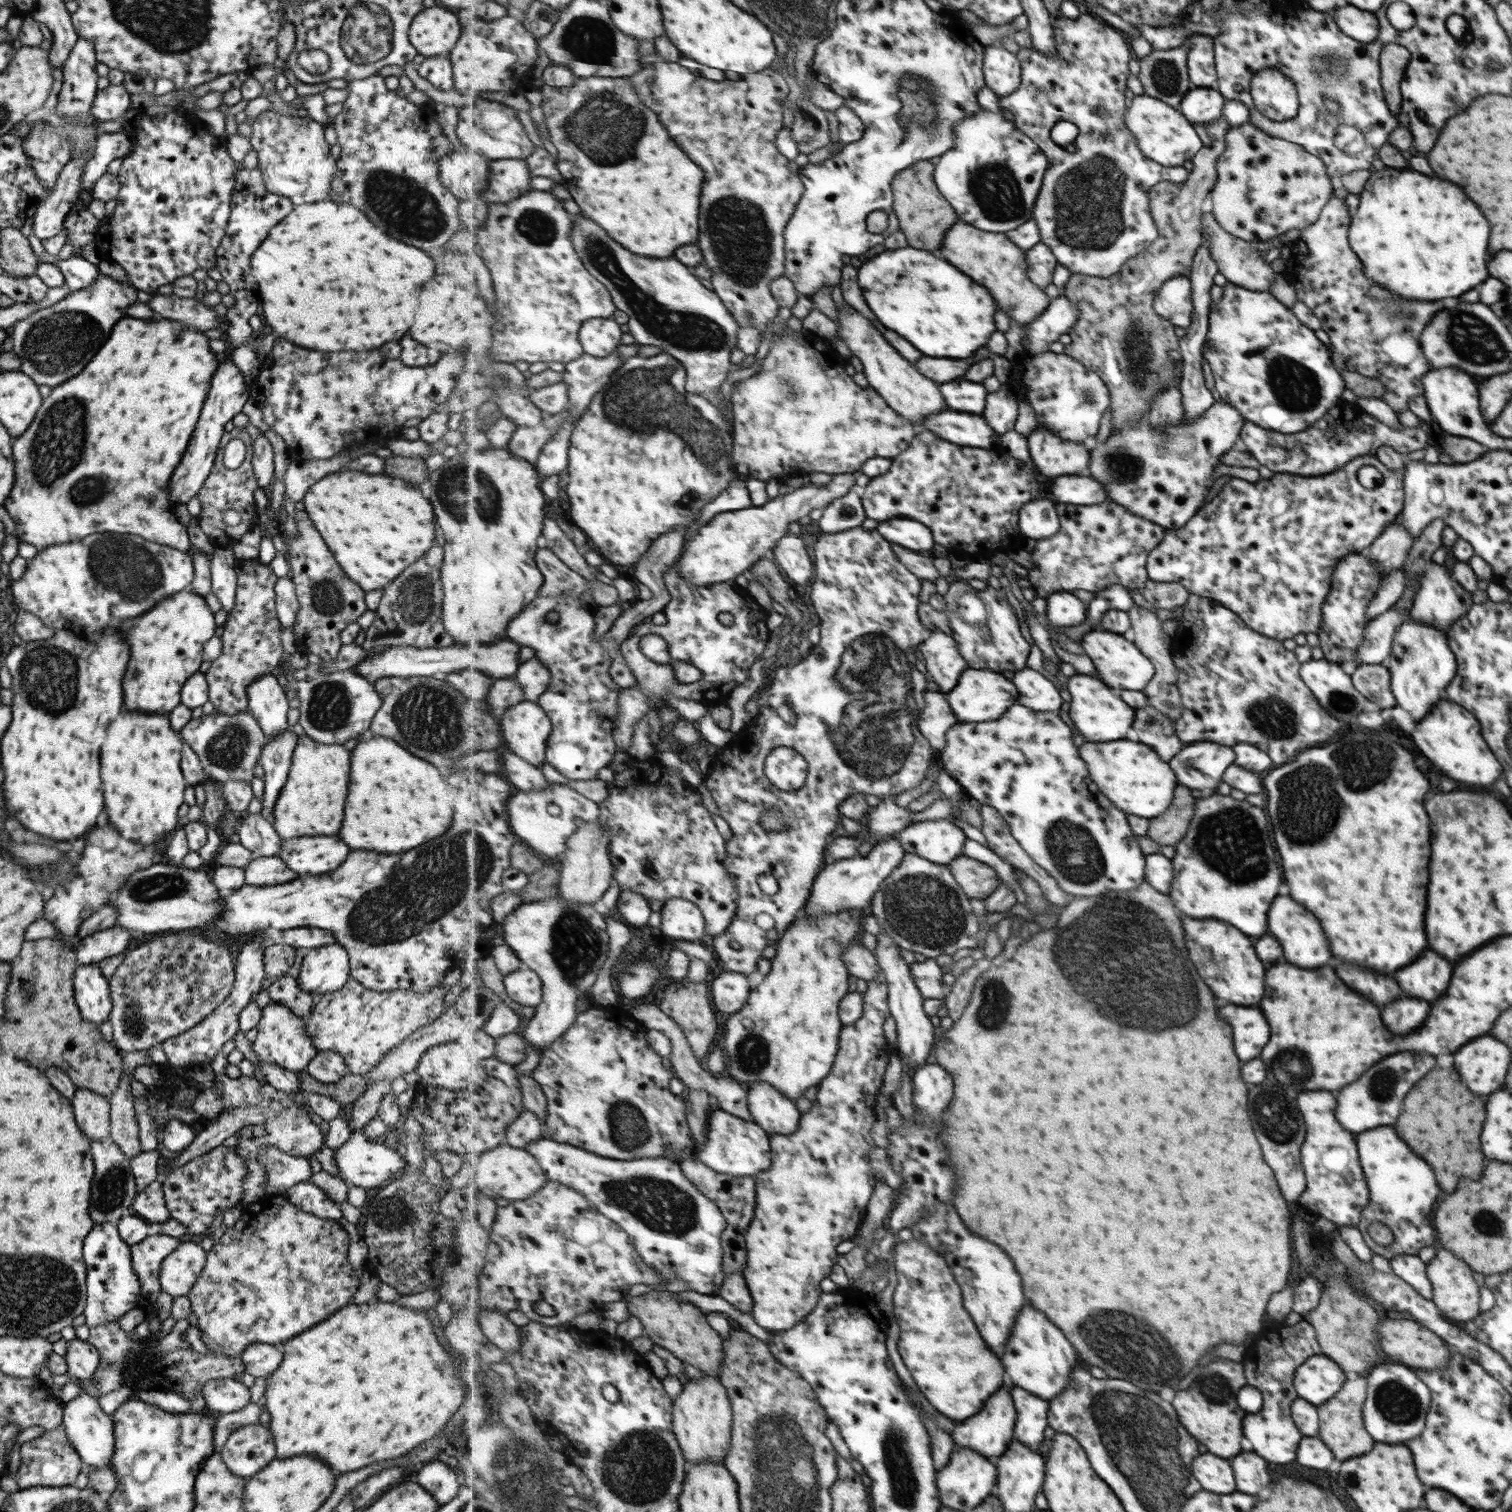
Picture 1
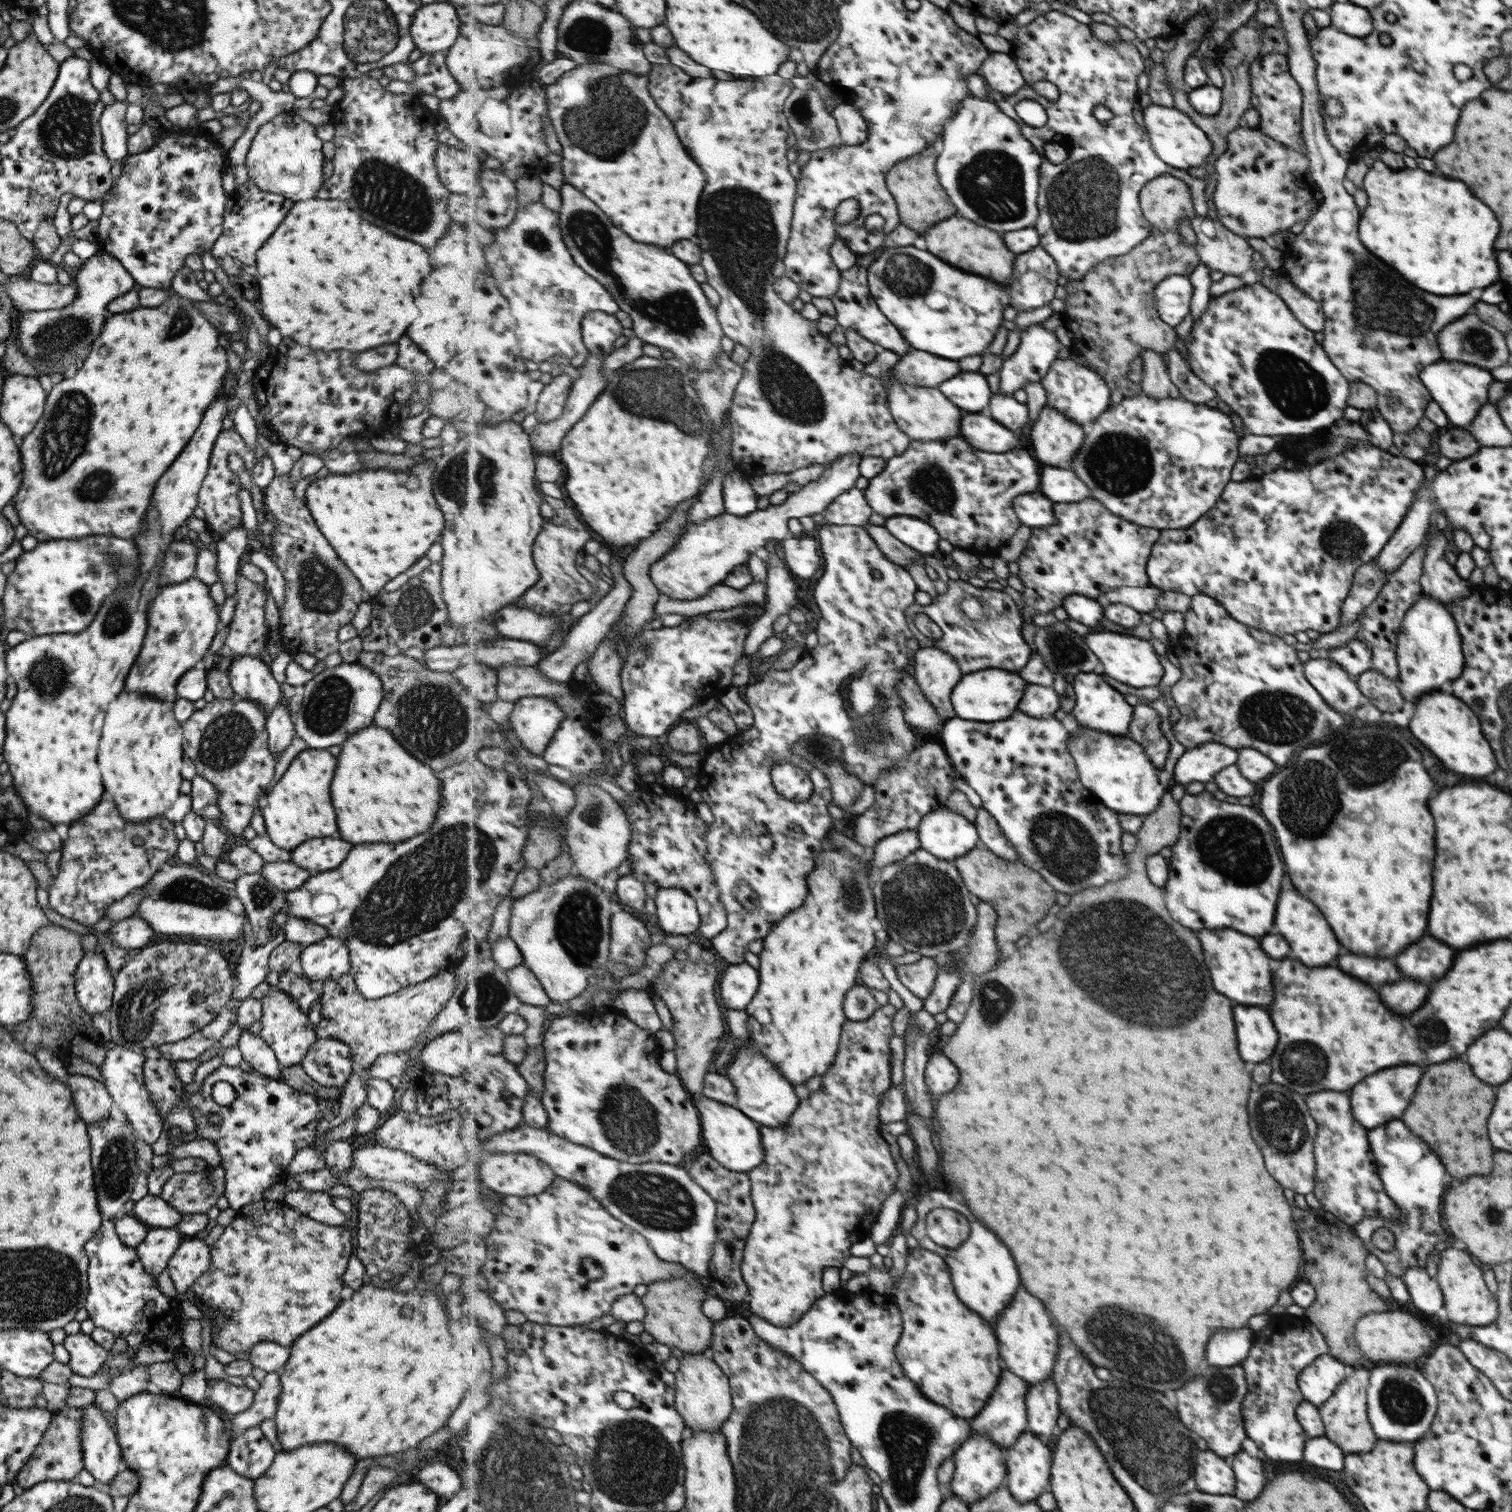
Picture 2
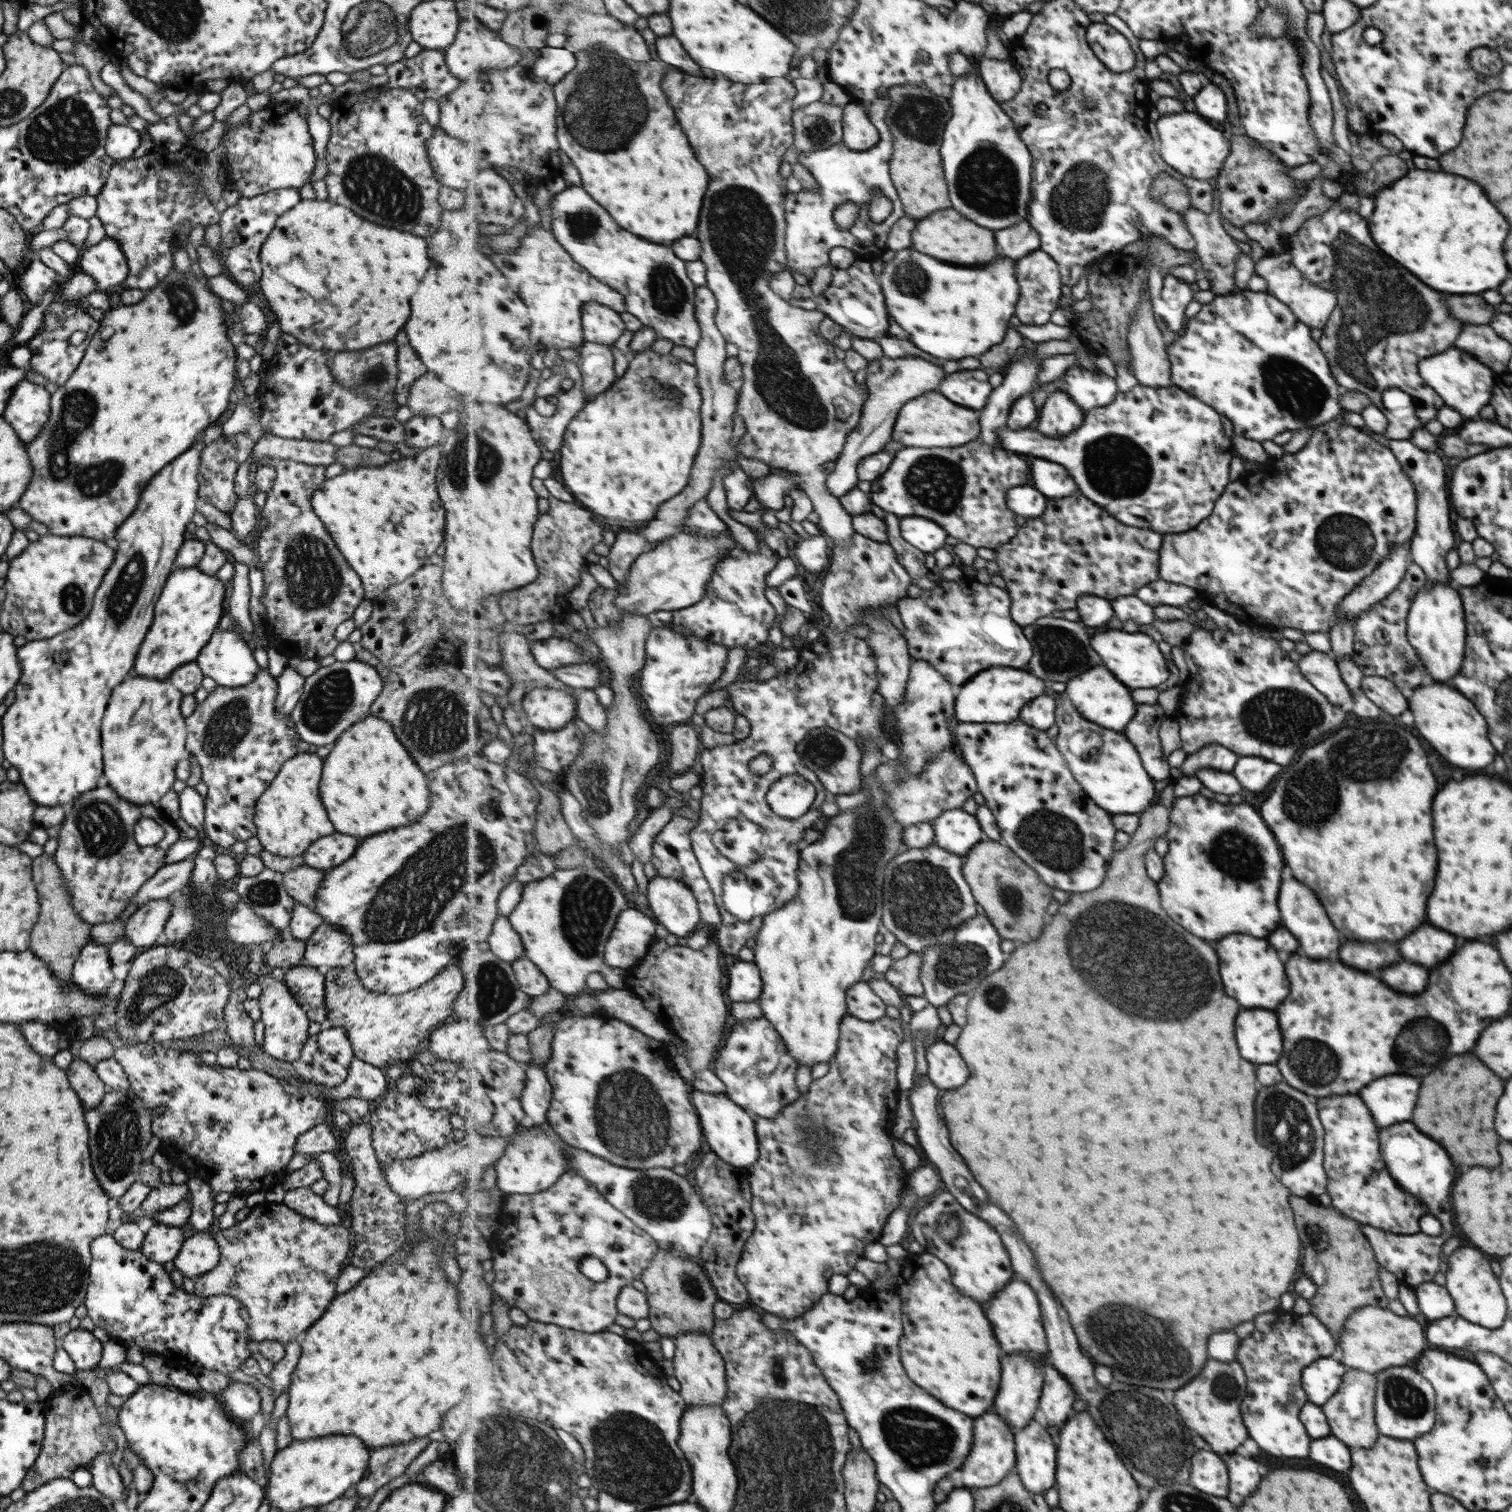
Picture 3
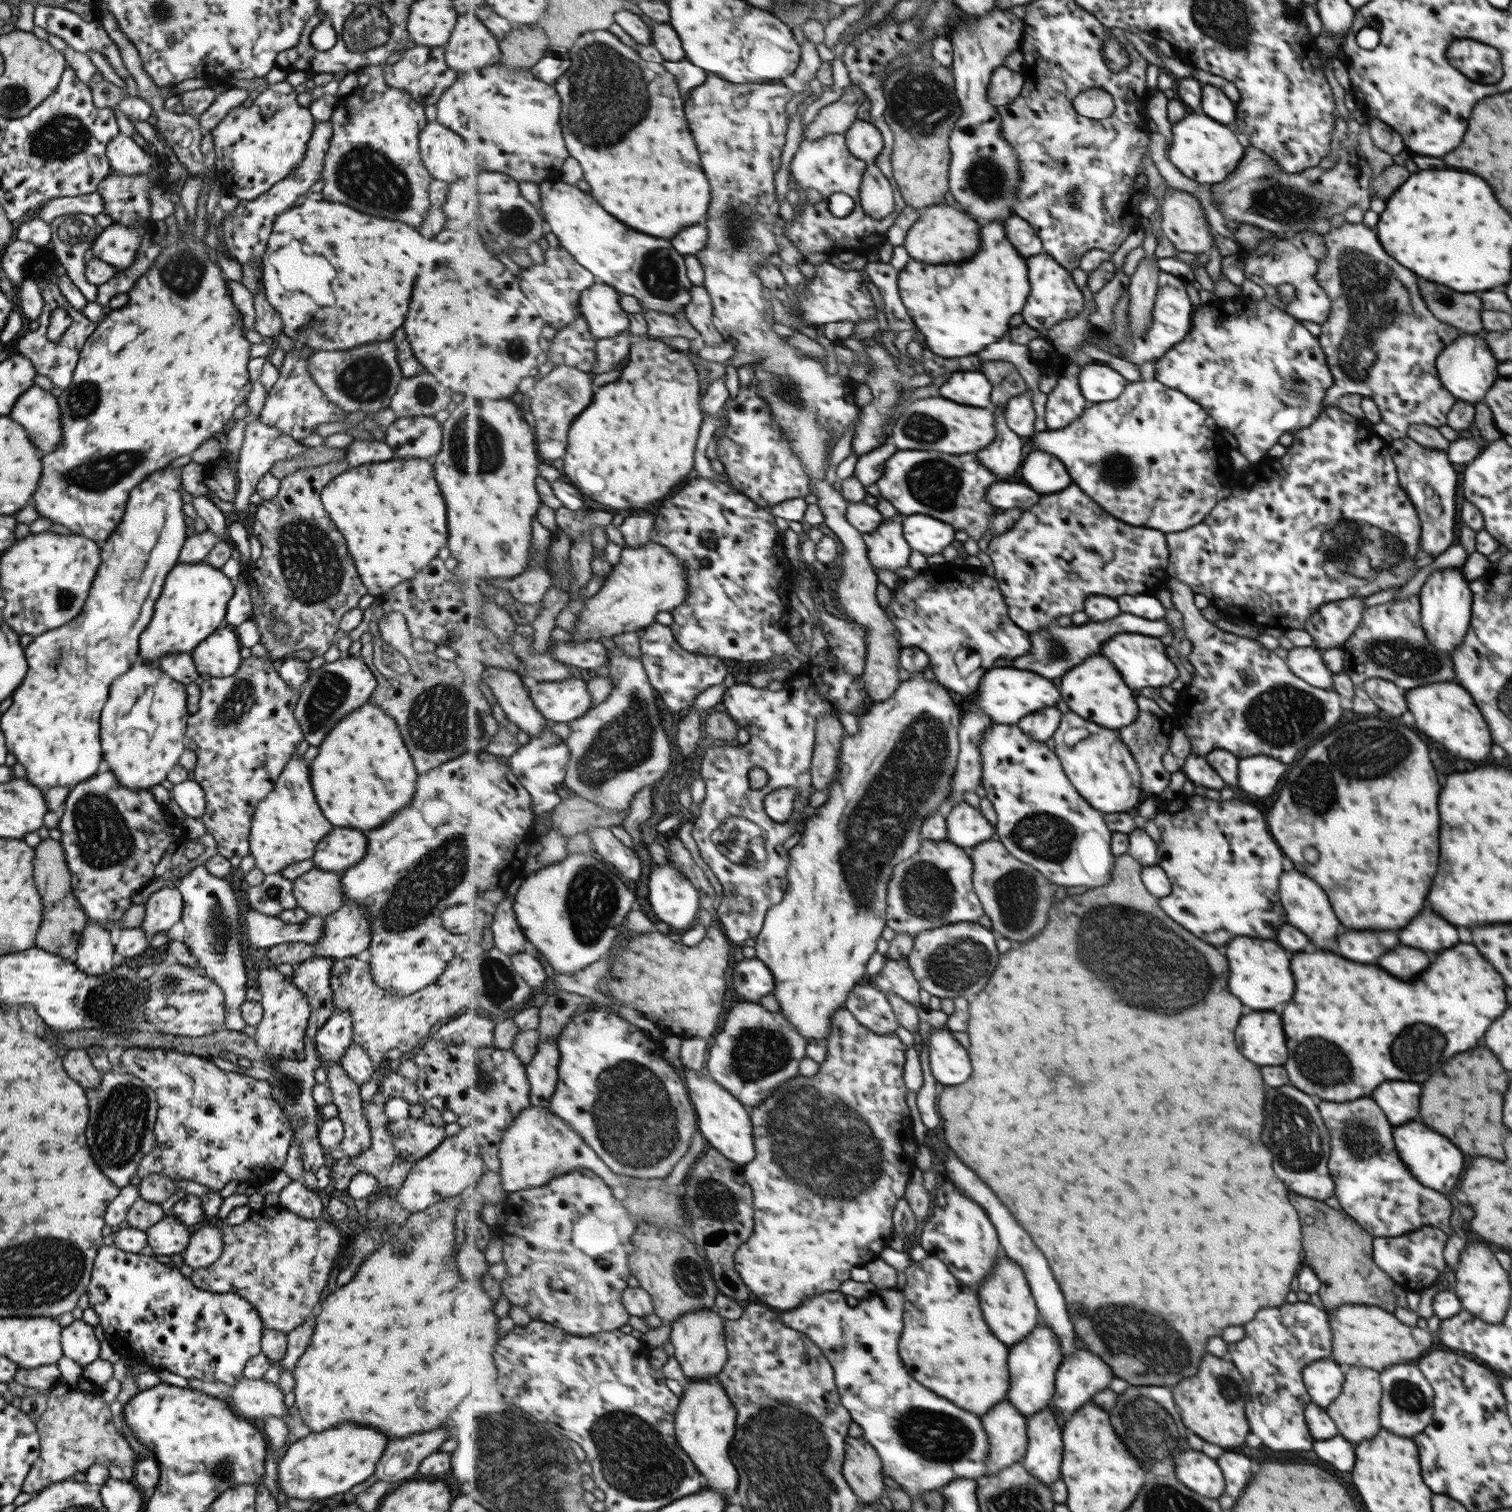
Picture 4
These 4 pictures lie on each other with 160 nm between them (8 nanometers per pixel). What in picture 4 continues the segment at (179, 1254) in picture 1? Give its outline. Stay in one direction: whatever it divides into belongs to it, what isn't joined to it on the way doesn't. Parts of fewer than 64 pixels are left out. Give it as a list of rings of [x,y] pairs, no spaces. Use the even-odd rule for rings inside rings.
[[[205,1226],[190,1234],[181,1256],[183,1264],[192,1269],[205,1268],[220,1257],[222,1250],[222,1233],[215,1227]]]

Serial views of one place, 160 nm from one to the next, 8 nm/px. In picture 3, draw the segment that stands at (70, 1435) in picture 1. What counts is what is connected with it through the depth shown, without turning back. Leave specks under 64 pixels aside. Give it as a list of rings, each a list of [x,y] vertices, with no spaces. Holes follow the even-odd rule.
[[[99,1453],[91,1461],[89,1473],[92,1475],[91,1486],[111,1502],[123,1501],[123,1484],[118,1471],[110,1461],[113,1453]]]

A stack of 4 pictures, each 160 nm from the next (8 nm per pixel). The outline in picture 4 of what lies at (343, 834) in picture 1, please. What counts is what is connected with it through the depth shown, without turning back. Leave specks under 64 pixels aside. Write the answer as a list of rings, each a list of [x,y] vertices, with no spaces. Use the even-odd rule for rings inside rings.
[[[364,702],[340,718],[326,736],[308,769],[317,806],[333,826],[373,830],[411,800],[415,770],[409,752],[401,742],[395,720],[387,718],[378,706]]]

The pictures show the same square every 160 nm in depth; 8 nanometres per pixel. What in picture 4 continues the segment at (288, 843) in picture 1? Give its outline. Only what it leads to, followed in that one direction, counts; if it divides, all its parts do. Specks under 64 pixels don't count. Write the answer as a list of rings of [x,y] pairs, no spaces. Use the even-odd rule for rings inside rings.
[[[333,828],[315,846],[311,860],[314,868],[327,872],[342,872],[355,866],[365,854],[365,836],[359,830]]]

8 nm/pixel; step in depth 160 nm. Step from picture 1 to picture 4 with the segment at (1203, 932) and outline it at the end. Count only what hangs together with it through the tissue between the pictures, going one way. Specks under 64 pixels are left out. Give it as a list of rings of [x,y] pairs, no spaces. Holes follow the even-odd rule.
[[[1235,938],[1231,946],[1225,950],[1227,958],[1231,958],[1231,994],[1253,1010],[1273,1010],[1289,1002],[1293,996],[1293,978],[1289,972],[1289,958],[1285,950],[1271,940],[1261,938]]]

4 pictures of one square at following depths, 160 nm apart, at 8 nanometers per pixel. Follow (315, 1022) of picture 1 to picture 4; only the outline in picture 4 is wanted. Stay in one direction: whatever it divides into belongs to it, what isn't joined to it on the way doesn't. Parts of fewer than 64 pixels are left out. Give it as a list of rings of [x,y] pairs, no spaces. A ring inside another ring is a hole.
[[[355,957],[335,960],[329,970],[334,1010],[343,1010],[349,1014],[352,1020],[352,1042],[367,1053],[372,1063],[384,1065],[387,1050],[395,1048],[401,1053],[407,1053],[423,1041],[428,1029],[436,1022],[451,1020],[460,1012],[467,1011],[470,1004],[479,1004],[477,990],[475,996],[469,996],[469,990],[465,990],[461,972],[463,964],[464,957],[454,957],[447,962],[443,973],[434,982],[409,996],[397,996],[387,994],[387,990],[375,986],[367,962],[361,962]]]

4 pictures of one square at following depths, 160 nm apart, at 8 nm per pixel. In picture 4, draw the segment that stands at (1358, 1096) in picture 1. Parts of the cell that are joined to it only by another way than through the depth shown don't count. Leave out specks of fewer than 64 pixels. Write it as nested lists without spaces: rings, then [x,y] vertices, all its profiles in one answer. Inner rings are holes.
[[[1403,1080],[1383,1082],[1383,1086],[1379,1086],[1379,1090],[1371,1094],[1371,1098],[1375,1098],[1375,1102],[1379,1102],[1383,1110],[1387,1110],[1387,1118],[1391,1118],[1395,1126],[1399,1126],[1417,1116],[1419,1084]]]

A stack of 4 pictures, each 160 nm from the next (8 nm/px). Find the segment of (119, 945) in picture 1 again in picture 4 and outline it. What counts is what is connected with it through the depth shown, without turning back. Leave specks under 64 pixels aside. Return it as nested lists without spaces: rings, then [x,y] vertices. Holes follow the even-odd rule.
[[[161,887],[151,893],[144,902],[144,917],[139,926],[144,930],[147,944],[155,933],[166,932],[169,930],[169,928],[180,919],[181,911],[182,896],[175,887]]]

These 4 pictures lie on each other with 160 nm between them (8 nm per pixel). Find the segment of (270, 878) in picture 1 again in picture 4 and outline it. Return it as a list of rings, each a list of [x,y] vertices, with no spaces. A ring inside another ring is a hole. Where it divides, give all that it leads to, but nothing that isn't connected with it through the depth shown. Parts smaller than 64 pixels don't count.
[[[311,869],[291,880],[296,906],[310,916],[326,917],[344,902],[340,877],[333,872]]]

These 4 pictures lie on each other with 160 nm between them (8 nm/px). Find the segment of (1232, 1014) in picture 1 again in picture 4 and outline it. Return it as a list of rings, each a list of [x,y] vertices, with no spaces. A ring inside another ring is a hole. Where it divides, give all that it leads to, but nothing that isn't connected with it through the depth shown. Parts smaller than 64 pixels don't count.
[[[1249,1012],[1239,1018],[1235,1046],[1259,1066],[1281,1066],[1287,1058],[1281,1020],[1275,1012]]]

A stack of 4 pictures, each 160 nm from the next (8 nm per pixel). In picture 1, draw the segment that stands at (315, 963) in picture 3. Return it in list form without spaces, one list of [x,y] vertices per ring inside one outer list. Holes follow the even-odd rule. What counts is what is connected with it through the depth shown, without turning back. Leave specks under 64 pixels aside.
[[[335,942],[305,951],[296,982],[303,992],[323,995],[340,990],[349,978],[348,971],[348,956],[343,947]]]

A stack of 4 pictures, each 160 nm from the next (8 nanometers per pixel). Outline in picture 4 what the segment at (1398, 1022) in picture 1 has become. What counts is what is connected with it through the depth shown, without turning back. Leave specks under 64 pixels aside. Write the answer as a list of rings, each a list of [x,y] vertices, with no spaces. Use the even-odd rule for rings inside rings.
[[[1399,944],[1395,950],[1387,950],[1387,954],[1383,954],[1383,958],[1379,958],[1377,964],[1383,966],[1383,970],[1391,970],[1395,978],[1411,980],[1413,976],[1427,968],[1429,960],[1421,950]]]

